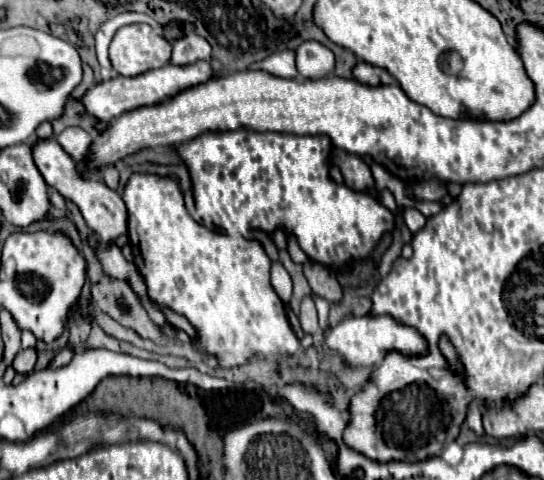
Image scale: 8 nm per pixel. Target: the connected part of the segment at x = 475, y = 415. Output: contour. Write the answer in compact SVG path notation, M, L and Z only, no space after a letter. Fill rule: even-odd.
M472 401L472 405L470 405L466 421L468 421L470 429L472 429L478 437L484 437L484 431L482 431L482 413L480 413L480 409L478 409L478 403L476 403L476 401Z

